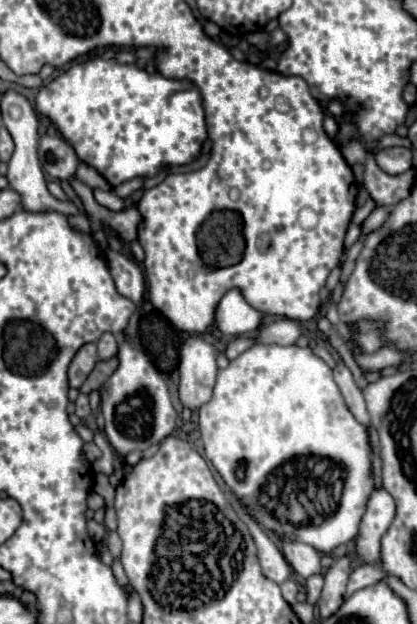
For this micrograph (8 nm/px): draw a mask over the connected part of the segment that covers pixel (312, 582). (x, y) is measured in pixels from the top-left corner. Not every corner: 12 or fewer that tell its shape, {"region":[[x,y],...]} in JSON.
{"region":[[323,575],[307,579],[307,601],[313,605],[323,587]]}

